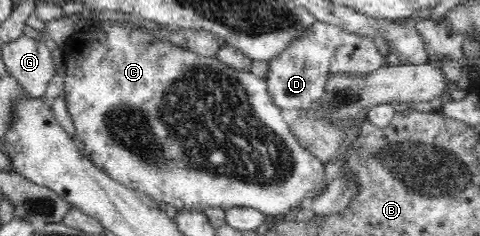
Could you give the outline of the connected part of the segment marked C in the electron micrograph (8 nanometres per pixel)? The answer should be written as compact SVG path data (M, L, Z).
M104 17L89 30L75 31L63 47L64 63L67 66L64 82L65 93L63 94L66 96L65 104L76 127L76 138L83 143L83 151L87 159L102 173L141 195L145 194L153 202L172 205L177 214L185 210L204 212L208 207L219 207L224 210L229 207L250 207L279 219L284 214L289 214L289 211L299 203L307 206L311 198L317 197L324 191L323 187L328 185L324 179L324 164L297 143L297 138L291 134L287 122L281 116L282 110L275 106L267 94L267 84L264 78L261 79L249 72L233 70L215 57L200 57L191 50L175 47L167 41L154 43L160 40L145 30L135 24L114 23Z

